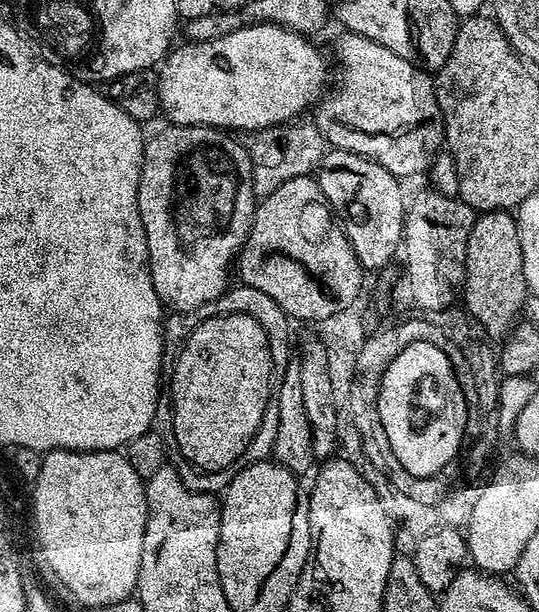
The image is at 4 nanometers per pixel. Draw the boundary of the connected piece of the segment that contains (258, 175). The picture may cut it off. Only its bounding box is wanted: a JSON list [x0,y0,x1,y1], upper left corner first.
[249,121,329,197]

